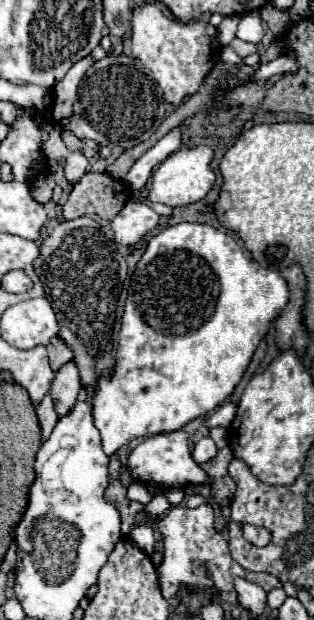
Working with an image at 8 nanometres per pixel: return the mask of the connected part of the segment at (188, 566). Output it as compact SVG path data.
M208 503L198 508L186 508L186 506L172 506L168 512L156 518L158 530L164 538L164 560L158 568L158 580L162 596L168 600L172 598L180 586L190 588L218 588L218 590L232 590L232 578L240 576L244 580L250 580L258 586L262 586L266 592L270 592L276 586L282 586L276 576L268 576L264 572L248 572L244 570L228 550L228 542L222 538L222 534L214 528L214 512Z

